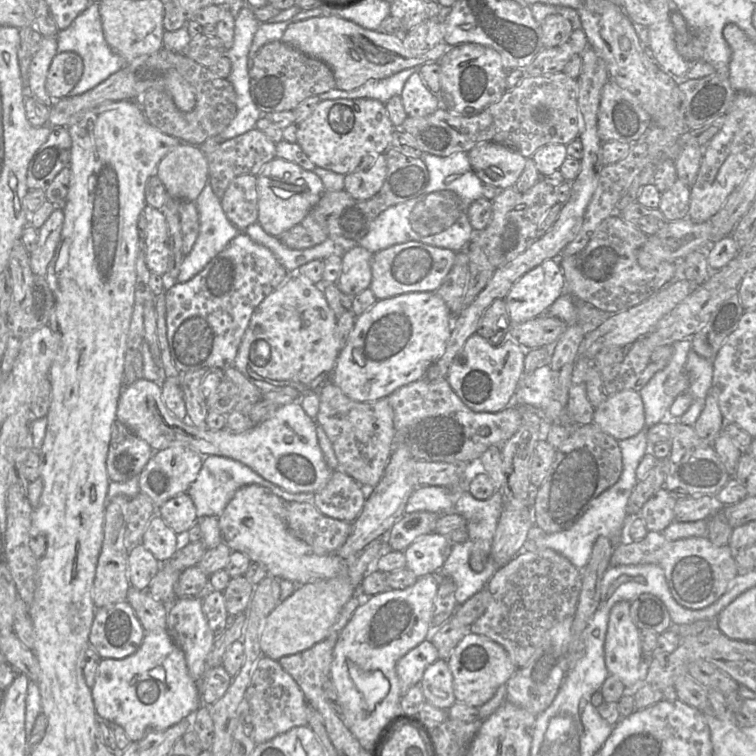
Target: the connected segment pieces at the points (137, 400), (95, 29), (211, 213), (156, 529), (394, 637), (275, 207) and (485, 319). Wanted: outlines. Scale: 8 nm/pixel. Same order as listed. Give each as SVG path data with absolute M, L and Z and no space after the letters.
M140 378L124 386L118 402L117 419L131 432L146 441L154 451L171 446L184 446L199 454L230 458L245 464L265 480L290 493L316 493L327 484L333 472L325 462L318 444L317 423L305 413L300 402L280 406L270 418L242 433L235 434L225 429L211 431L200 429L188 420L176 418L162 399L160 384Z
M90 3L89 7L78 15L67 29L59 31L56 37L58 53L76 52L83 60L82 77L70 91L70 96L80 95L95 88L127 64L119 54L109 47L104 38L98 3Z
M208 182L195 201L199 219L199 235L191 252L184 258L178 283L194 278L204 267L239 234L226 217L219 199Z
M158 514L149 521L141 544L160 562L171 559L177 548L177 534L164 522Z
M432 574L420 577L406 589L387 589L364 598L338 636L330 678L338 693L344 724L366 749L389 718L400 710L401 690L396 663L408 651L429 639L439 583L439 575Z
M274 158L257 175L258 221L263 230L274 237L299 224L314 208L325 192L322 180L299 165Z
M497 299L484 312L476 333L494 343L501 343L507 339L511 325L505 300Z

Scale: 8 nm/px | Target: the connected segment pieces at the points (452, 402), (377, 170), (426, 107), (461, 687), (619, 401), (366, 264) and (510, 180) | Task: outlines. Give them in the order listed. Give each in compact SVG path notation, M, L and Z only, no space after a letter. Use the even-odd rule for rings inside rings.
M423 377L398 388L388 396L388 400L394 411L394 446L404 443L416 461L446 462L460 466L476 464L490 446L501 446L510 439L522 422L520 410L515 405L509 405L497 413L474 412L455 393L447 378L429 381ZM482 426L489 427L490 433L487 436L479 434L479 428Z
M382 153L369 169L357 170L345 175L344 189L356 200L369 200L381 189L386 174L386 156Z
M418 71L407 79L400 97L407 116L411 117L430 115L441 106L439 95L429 90Z
M468 631L447 659L453 676L453 691L456 702L479 708L488 702L497 689L514 674L516 665L503 646L490 638Z
M624 390L609 396L595 409L593 423L618 441L637 435L645 425L639 392Z
M358 245L342 256L342 271L335 284L344 294L354 297L370 287L373 254Z
M493 142L479 143L467 154L473 171L483 184L499 189L514 187L527 160L517 151Z

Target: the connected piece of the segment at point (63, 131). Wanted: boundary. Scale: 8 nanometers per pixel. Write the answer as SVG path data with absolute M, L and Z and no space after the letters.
M54 127L46 142L34 153L27 171L29 190L45 190L56 175L69 167L72 139L68 127Z

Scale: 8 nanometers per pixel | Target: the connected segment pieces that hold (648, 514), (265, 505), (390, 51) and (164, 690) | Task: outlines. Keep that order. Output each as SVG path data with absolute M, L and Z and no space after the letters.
M665 488L658 490L641 508L641 517L648 531L662 532L675 521L674 507L677 499Z
M258 484L239 488L218 516L221 540L231 551L246 555L251 563L262 564L268 576L304 585L316 580L326 580L343 575L345 562L337 553L320 556L289 529L285 501L270 489Z
M338 16L313 17L293 23L281 41L326 63L334 74L336 88L343 91L356 90L369 80L381 80L411 67L437 63L449 49L441 42L423 54L412 53L405 48L402 35L365 29Z
M166 630L146 632L140 648L125 658L102 658L91 693L99 719L120 725L131 741L140 740L150 732L163 731L183 719L191 719L202 705L206 705L189 674L184 652Z

